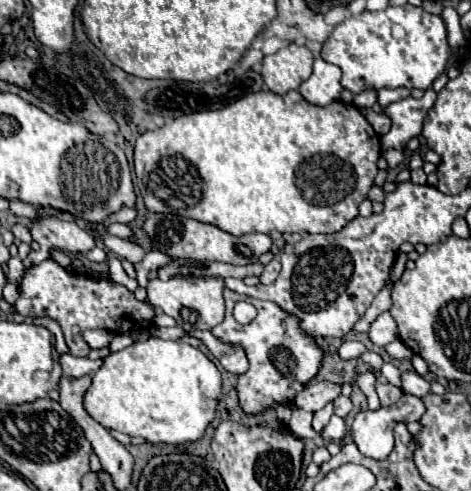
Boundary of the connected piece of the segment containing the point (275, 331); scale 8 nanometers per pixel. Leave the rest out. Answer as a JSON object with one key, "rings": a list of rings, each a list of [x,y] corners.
{"rings":[[[225,290],[225,320],[211,330],[215,338],[225,344],[241,346],[249,358],[249,370],[237,376],[239,406],[245,414],[261,414],[279,404],[293,404],[293,398],[319,374],[323,364],[323,350],[315,342],[315,336],[301,328],[299,316],[283,310],[279,304],[269,300],[251,298],[249,302],[257,308],[257,318],[251,324],[241,326],[233,318],[233,304],[241,300],[241,294]]]}

